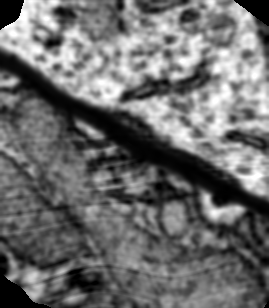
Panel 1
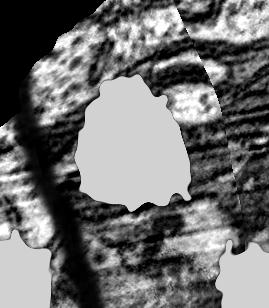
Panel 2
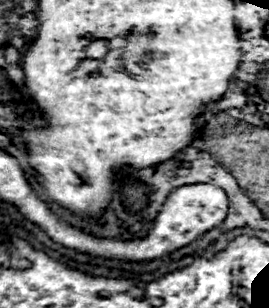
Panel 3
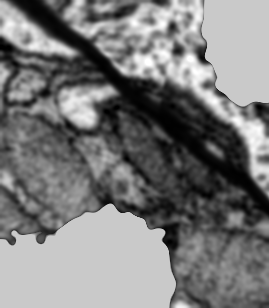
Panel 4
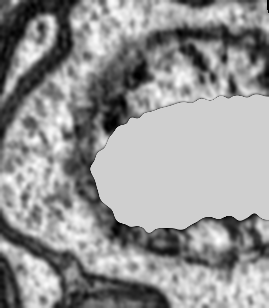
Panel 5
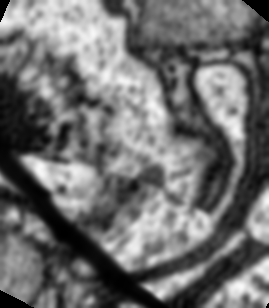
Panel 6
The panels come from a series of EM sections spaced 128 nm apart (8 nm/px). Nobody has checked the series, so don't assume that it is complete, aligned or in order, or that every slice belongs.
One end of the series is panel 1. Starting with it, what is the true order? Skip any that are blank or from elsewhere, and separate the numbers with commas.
1, 4, 2, 3, 6, 5

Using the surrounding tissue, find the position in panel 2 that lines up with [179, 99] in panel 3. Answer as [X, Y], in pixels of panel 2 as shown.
[143, 285]

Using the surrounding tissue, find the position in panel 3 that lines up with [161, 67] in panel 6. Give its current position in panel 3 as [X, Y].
[204, 170]

